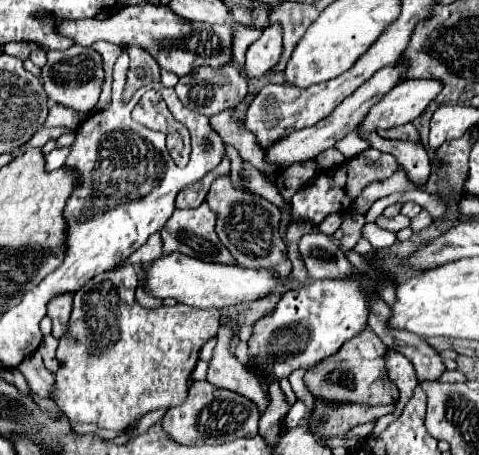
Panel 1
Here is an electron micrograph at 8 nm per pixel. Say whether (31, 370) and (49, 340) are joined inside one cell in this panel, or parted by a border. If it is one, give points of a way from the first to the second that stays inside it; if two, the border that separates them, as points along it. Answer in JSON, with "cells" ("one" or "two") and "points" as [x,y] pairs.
{"cells":"two","points":[[37,351],[41,354],[43,358],[43,363],[46,366],[47,370],[49,370],[49,372],[51,372],[53,375],[55,375]]}

